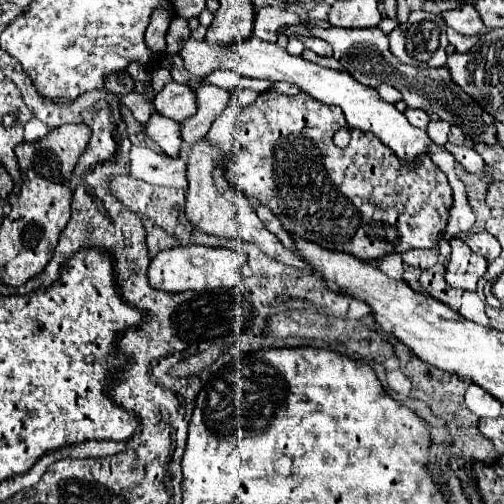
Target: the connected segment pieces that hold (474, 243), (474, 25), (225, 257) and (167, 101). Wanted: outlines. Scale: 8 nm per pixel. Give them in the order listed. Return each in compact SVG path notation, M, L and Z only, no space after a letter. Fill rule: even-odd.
M481 231L481 233L475 233L475 235L469 235L465 239L465 243L477 253L477 255L483 255L489 263L493 259L499 257L501 253L501 245L495 241L495 237L491 237L487 231Z
M471 3L463 5L459 11L447 11L443 13L443 19L447 27L455 29L461 35L473 37L483 31L483 21L479 21L479 13L475 13L475 7Z
M179 245L161 251L151 259L147 279L153 289L161 291L207 291L207 289L233 289L241 283L241 267L247 255L241 249L213 249L203 245Z
M169 83L155 97L155 109L173 121L185 121L197 113L197 97L189 85Z

